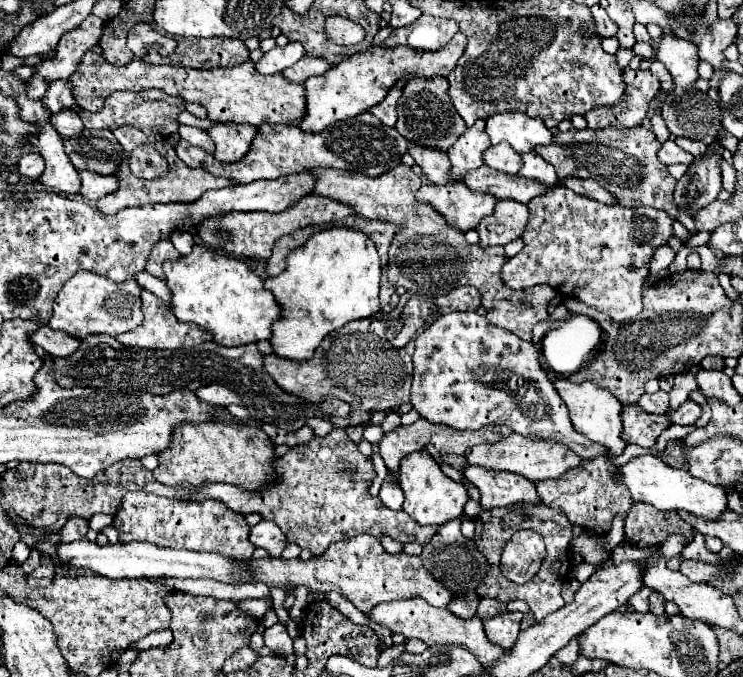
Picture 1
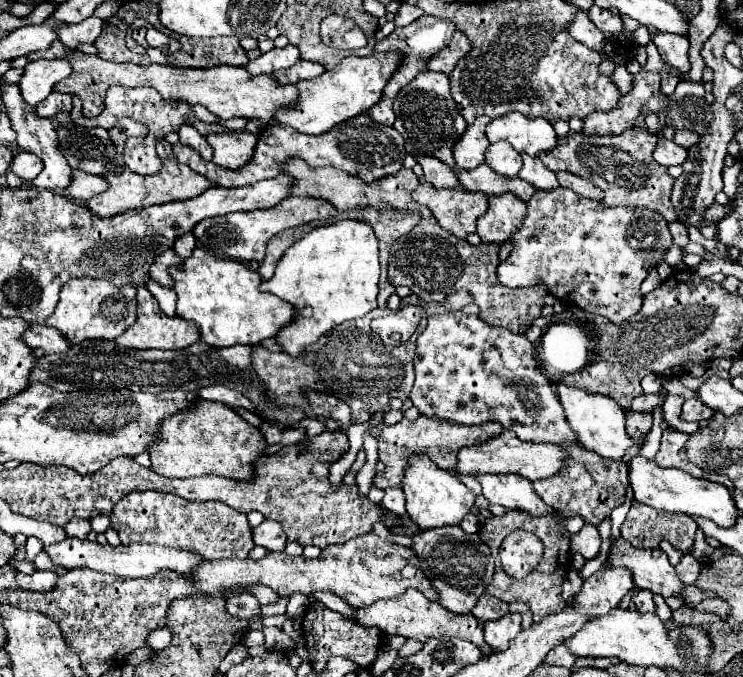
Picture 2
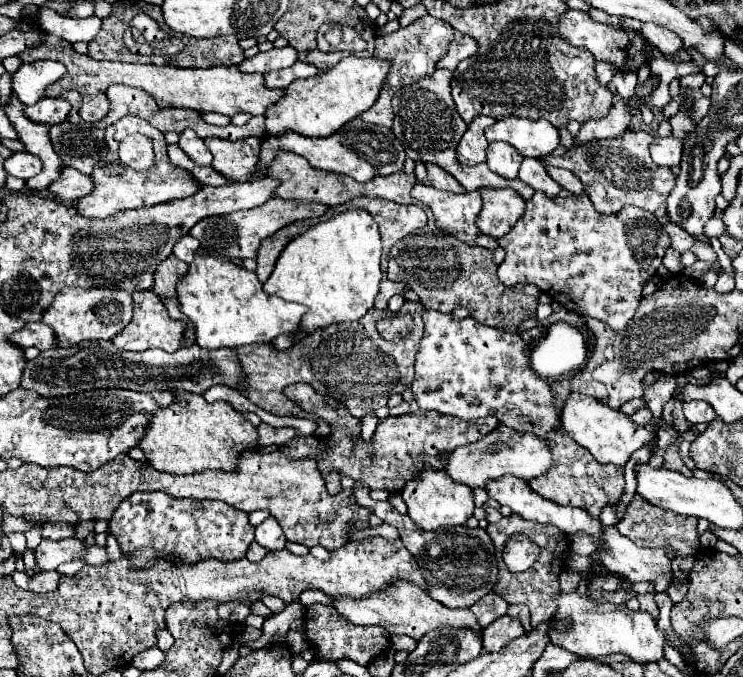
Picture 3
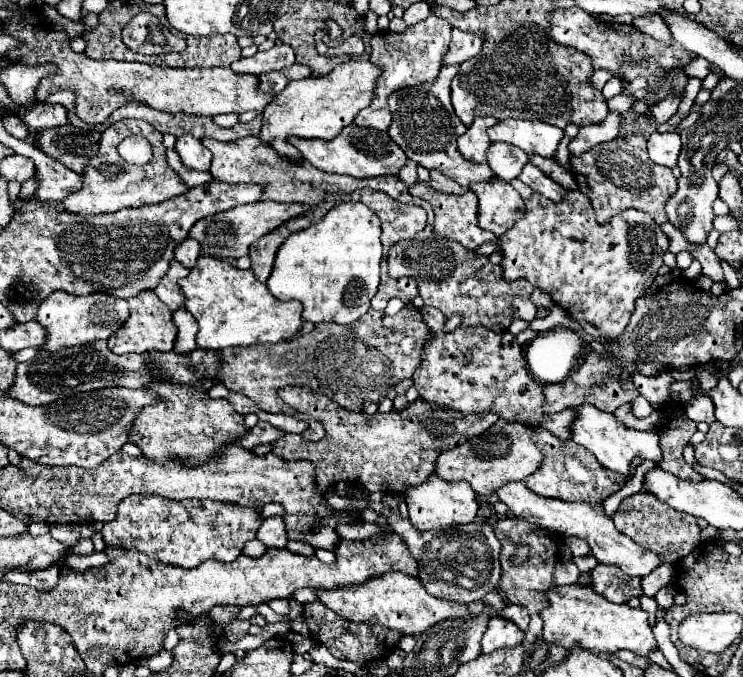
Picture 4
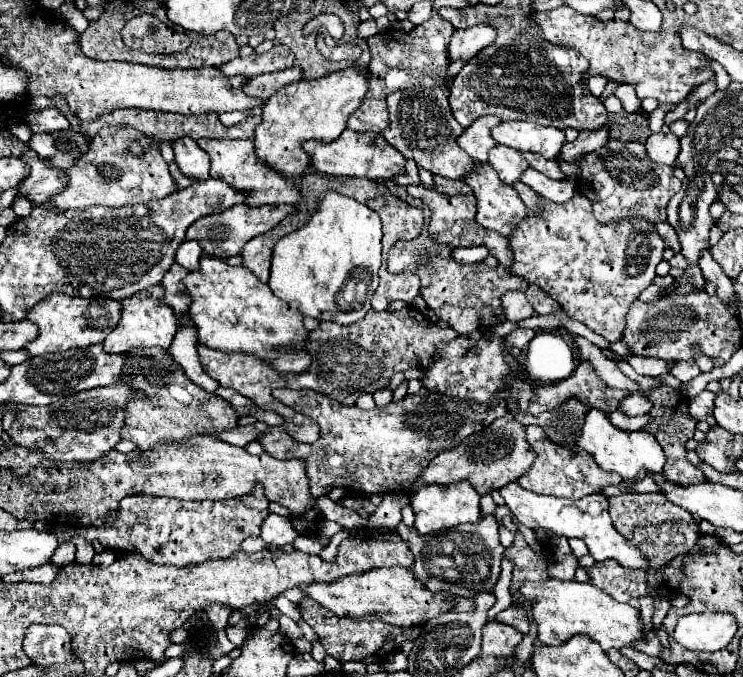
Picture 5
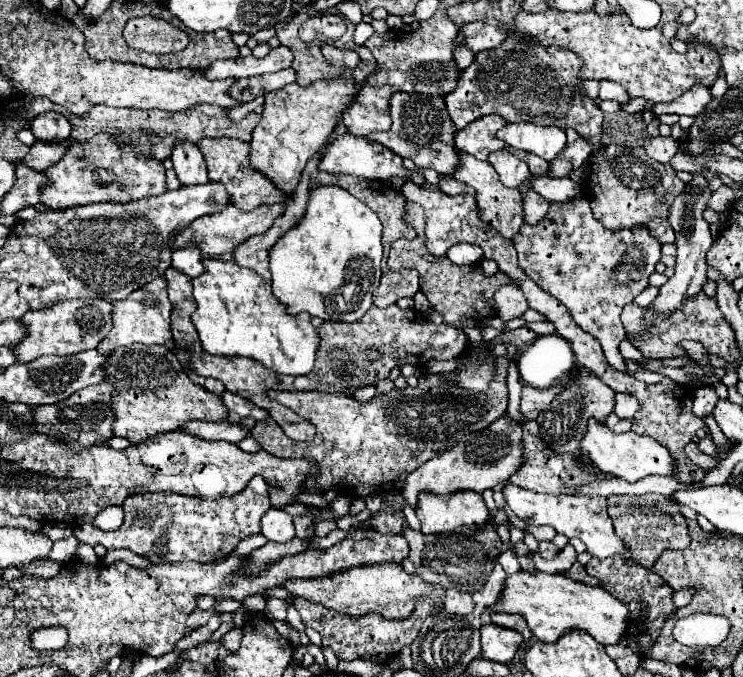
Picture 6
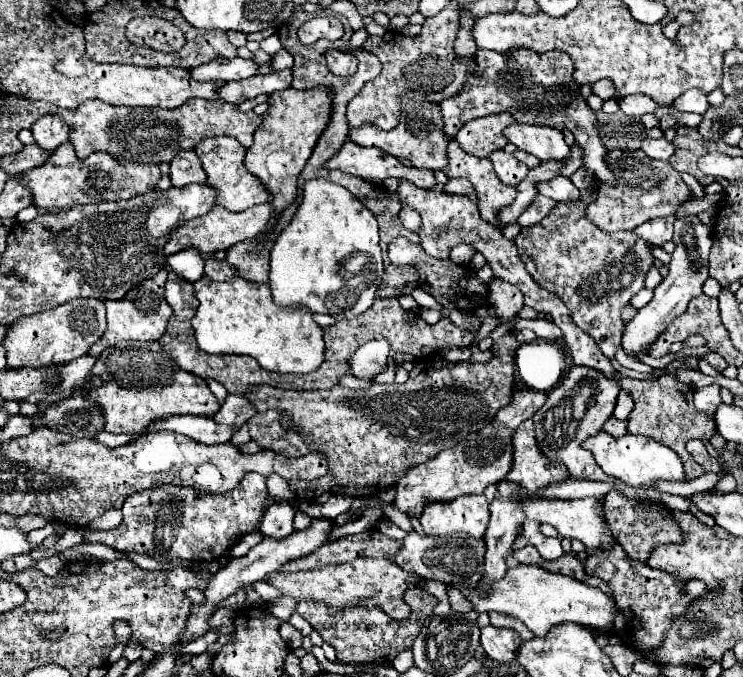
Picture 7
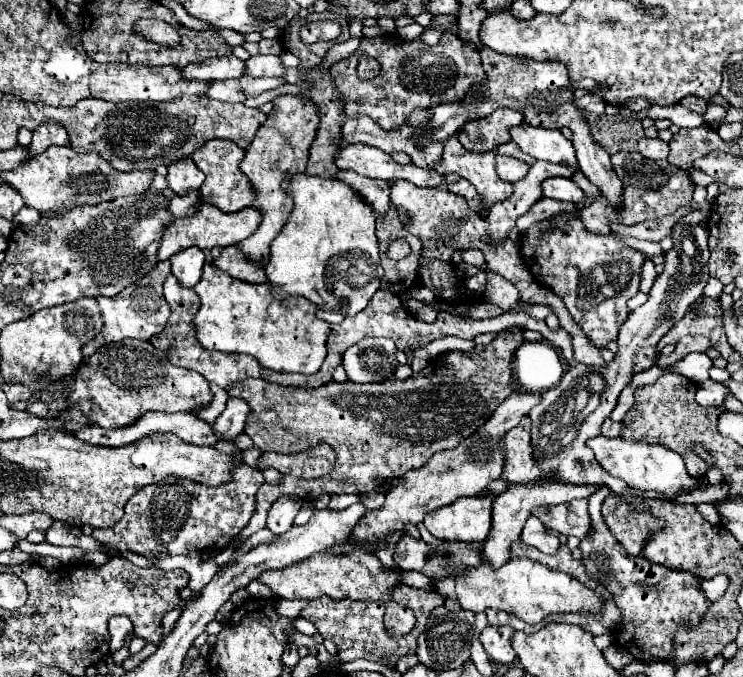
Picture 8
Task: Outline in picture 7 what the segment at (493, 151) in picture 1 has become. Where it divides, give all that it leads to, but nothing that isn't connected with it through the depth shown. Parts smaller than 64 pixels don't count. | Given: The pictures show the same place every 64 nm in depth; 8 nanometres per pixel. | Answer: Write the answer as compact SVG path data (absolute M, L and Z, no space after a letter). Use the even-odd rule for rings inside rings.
M496 150L490 154L490 160L494 164L494 170L498 174L498 178L508 184L508 186L516 186L520 180L526 178L528 174L528 166L518 162L516 158L512 158L510 154L502 152L502 150Z

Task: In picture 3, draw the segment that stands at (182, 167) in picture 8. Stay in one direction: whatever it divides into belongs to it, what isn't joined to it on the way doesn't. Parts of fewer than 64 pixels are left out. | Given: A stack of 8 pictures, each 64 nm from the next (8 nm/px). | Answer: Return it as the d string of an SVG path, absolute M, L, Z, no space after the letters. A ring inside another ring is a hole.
M184 132L180 134L180 142L178 146L186 152L186 156L196 162L198 166L210 166L212 164L212 154L208 152L208 148L204 146L202 138L198 138L194 132Z

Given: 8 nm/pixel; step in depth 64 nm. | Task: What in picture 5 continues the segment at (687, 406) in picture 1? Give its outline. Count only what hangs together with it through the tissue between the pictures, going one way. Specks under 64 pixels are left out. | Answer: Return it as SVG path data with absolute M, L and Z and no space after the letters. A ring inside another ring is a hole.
M704 390L696 398L690 400L690 414L698 421L706 421L710 427L717 424L713 416L714 398L716 398L714 392Z

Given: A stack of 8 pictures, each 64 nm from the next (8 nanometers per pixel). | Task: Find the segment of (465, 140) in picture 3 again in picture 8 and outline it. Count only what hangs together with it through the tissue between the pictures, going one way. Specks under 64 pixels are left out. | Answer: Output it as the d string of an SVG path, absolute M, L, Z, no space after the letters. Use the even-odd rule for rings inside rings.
M498 108L492 114L470 120L464 124L464 132L458 134L458 140L466 150L486 152L494 150L498 144L510 142L510 128L524 124L524 116L512 108Z

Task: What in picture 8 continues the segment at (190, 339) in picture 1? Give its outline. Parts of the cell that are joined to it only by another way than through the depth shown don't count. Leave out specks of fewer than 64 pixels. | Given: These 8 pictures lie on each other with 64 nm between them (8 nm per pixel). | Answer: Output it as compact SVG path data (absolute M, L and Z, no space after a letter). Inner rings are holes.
M169 260L159 261L156 268L152 268L142 280L138 280L136 284L128 284L128 288L124 288L118 296L114 298L104 298L98 296L96 302L100 306L100 314L104 320L104 326L100 330L100 334L90 340L88 344L84 344L82 354L88 358L92 356L92 352L96 352L96 348L100 348L102 344L110 344L110 342L118 342L122 338L138 338L138 340L150 340L152 336L160 334L164 330L164 324L168 322L170 316L170 308L168 302L162 296L162 284L166 280L166 276L171 273L171 263Z

